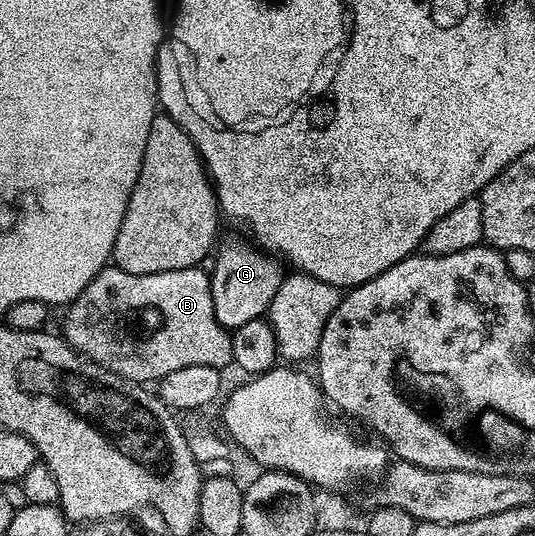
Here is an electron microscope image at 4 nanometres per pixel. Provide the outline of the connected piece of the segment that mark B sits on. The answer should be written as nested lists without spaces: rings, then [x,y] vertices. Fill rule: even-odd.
[[[107,266],[79,293],[77,299],[64,309],[65,340],[76,352],[93,360],[100,368],[106,368],[116,376],[134,382],[160,381],[161,377],[171,374],[171,370],[183,370],[183,366],[211,366],[228,369],[233,364],[233,338],[230,329],[223,327],[215,318],[215,306],[209,285],[210,273],[204,267],[167,270],[159,274],[127,274],[116,266]],[[140,308],[154,308],[161,315],[161,329],[153,332],[145,341],[132,336],[125,325],[125,319]]]

